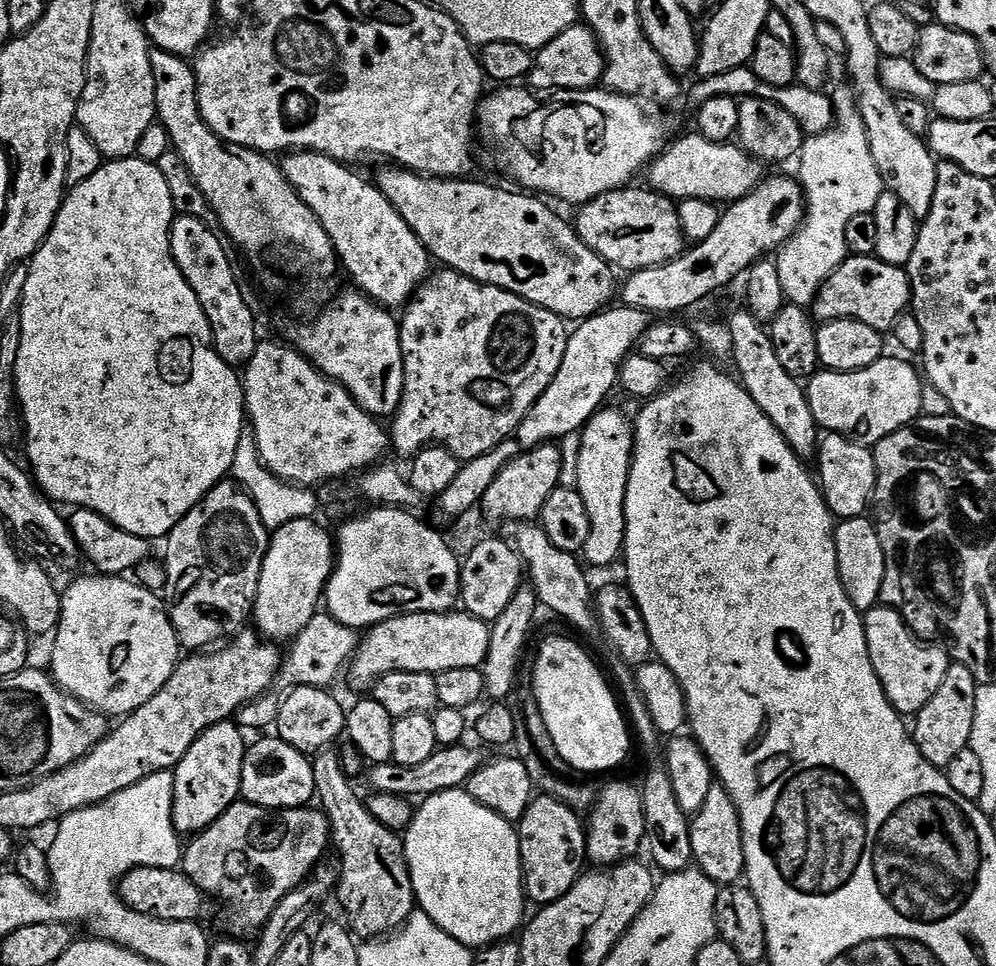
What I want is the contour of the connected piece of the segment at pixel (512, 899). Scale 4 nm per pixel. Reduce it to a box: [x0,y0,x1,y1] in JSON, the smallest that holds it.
[402,788,526,950]

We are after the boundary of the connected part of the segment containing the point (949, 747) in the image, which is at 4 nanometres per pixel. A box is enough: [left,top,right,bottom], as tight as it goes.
[914,662,978,769]

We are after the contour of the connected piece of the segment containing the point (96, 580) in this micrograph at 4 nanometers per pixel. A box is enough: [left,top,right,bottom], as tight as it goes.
[50,574,182,717]

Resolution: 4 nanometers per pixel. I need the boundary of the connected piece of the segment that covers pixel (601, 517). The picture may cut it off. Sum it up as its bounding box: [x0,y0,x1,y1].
[576,406,634,567]

